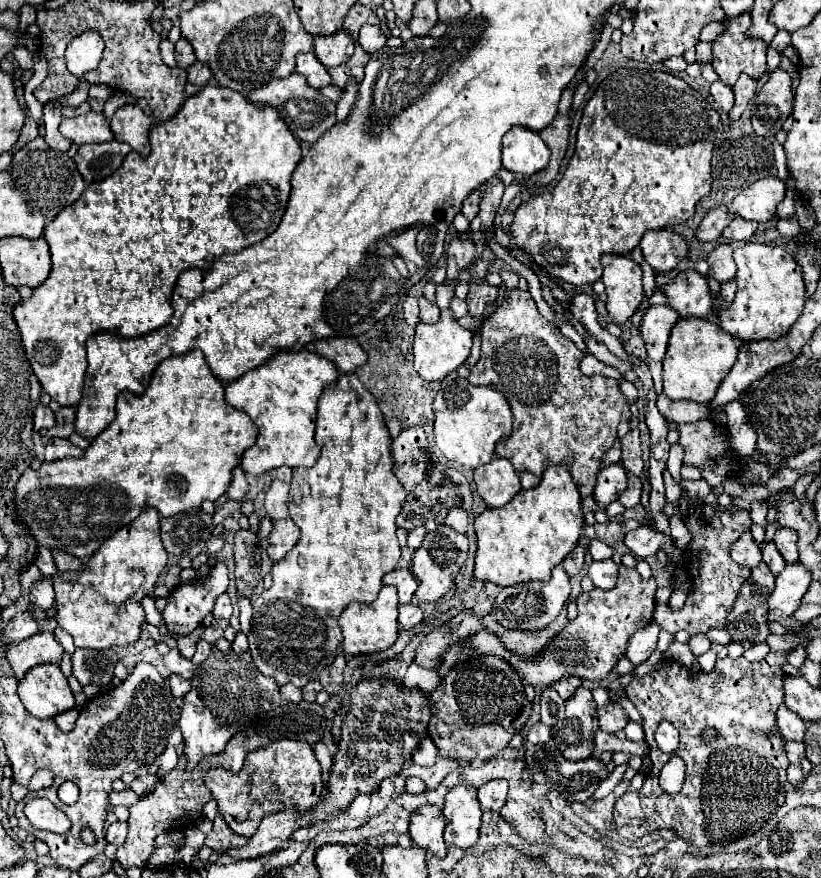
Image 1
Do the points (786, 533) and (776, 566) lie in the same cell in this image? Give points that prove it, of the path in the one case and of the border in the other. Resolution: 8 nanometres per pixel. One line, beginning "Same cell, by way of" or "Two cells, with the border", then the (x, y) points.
Two cells, with the border (773, 541), (775, 547), (780, 551), (783, 558), (786, 560), (787, 564)

